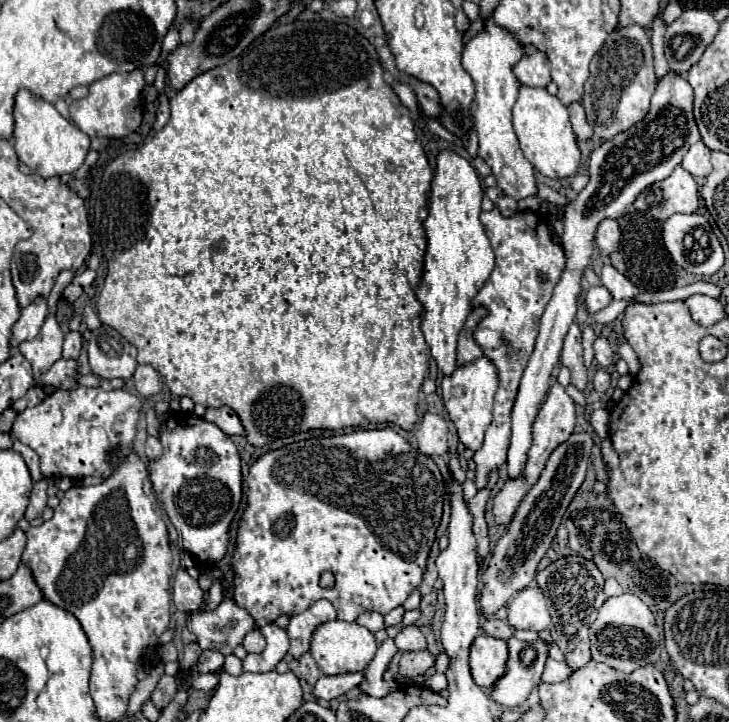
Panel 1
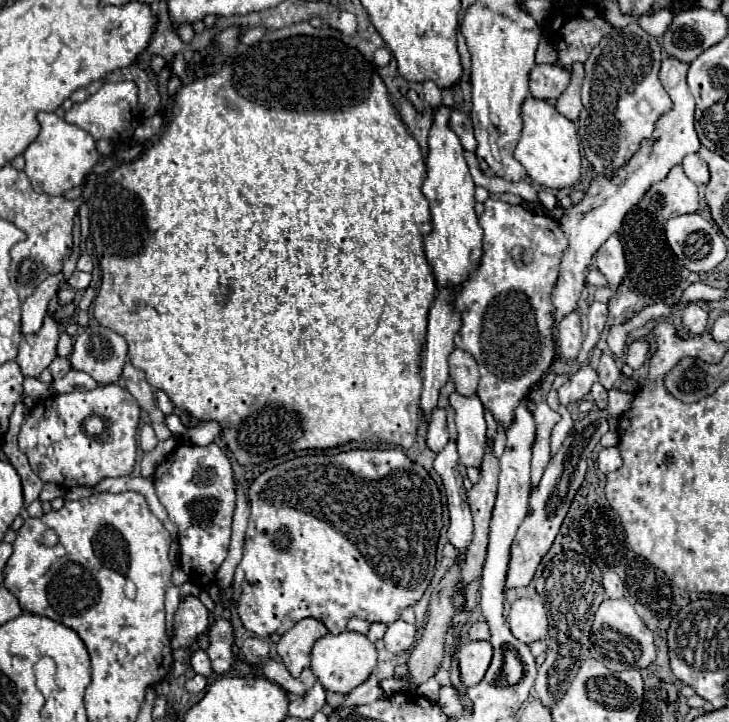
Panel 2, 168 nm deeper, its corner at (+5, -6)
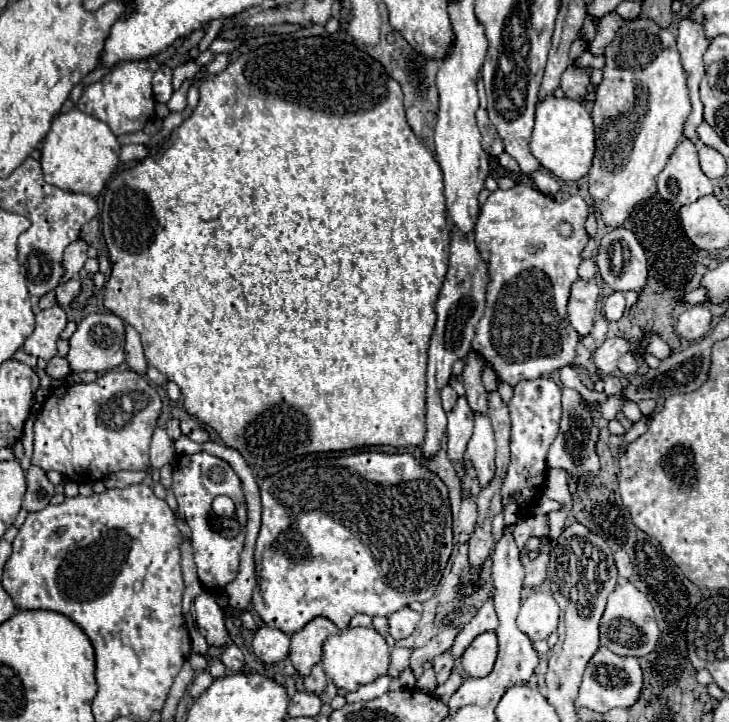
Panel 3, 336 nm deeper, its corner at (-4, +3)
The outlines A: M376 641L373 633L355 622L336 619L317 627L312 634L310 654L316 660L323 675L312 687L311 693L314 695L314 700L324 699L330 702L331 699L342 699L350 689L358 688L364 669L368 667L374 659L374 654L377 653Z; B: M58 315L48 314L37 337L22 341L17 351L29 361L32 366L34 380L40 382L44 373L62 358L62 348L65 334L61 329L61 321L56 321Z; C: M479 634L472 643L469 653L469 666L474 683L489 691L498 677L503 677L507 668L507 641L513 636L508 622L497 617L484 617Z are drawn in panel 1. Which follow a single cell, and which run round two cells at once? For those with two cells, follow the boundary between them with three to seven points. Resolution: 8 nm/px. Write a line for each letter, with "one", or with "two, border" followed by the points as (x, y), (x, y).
A: two, border (362, 672), (342, 673), (323, 675)
B: one
C: two, border (480, 633), (502, 638), (506, 642)

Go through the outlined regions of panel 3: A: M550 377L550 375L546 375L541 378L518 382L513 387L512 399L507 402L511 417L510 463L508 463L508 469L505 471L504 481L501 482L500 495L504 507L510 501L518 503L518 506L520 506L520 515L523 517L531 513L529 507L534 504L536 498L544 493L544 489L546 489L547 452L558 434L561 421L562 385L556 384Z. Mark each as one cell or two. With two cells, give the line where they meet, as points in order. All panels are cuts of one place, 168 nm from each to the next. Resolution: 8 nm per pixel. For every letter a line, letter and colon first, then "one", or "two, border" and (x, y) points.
A: one

